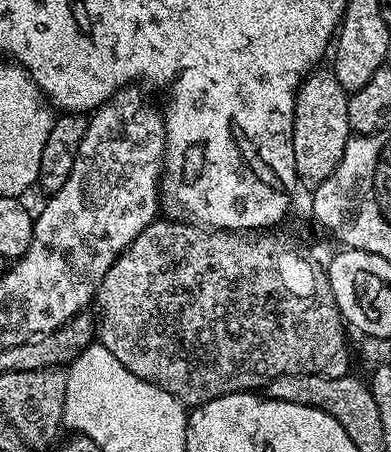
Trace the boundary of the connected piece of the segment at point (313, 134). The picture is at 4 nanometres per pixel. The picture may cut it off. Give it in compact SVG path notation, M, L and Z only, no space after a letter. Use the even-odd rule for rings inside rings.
M312 71L303 77L295 93L295 121L293 122L293 162L298 181L309 188L319 185L337 168L341 154L353 133L349 126L349 95L337 82L334 71Z

